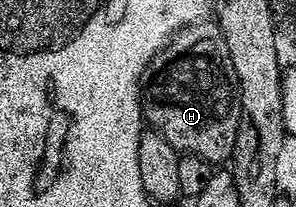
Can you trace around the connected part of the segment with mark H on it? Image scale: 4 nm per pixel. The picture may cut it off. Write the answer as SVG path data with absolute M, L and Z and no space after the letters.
M218 23L188 24L148 62L141 85L141 111L150 131L159 132L176 152L199 156L208 162L232 159L241 119L239 83L233 70L233 58L229 58L229 46L225 46Z

